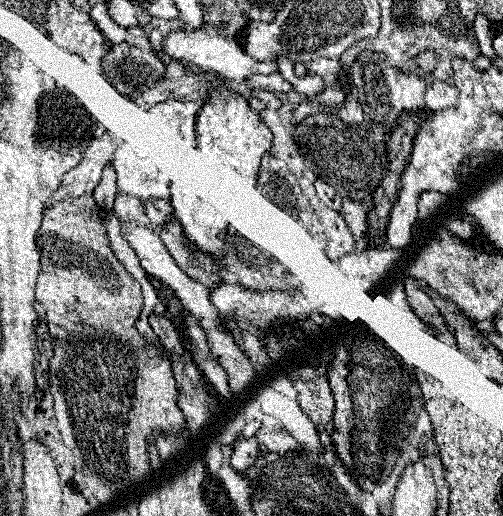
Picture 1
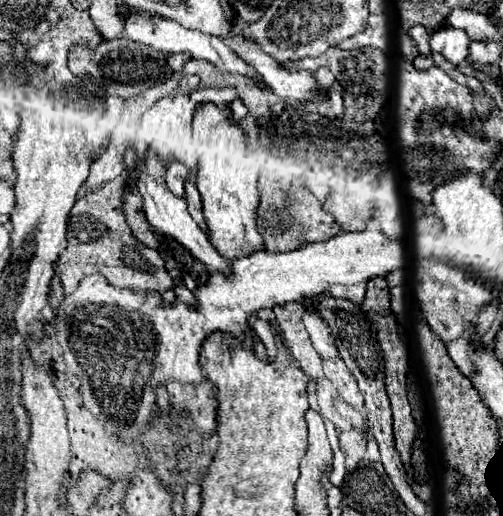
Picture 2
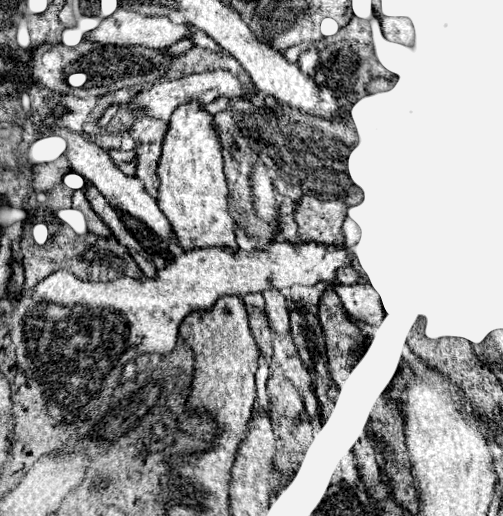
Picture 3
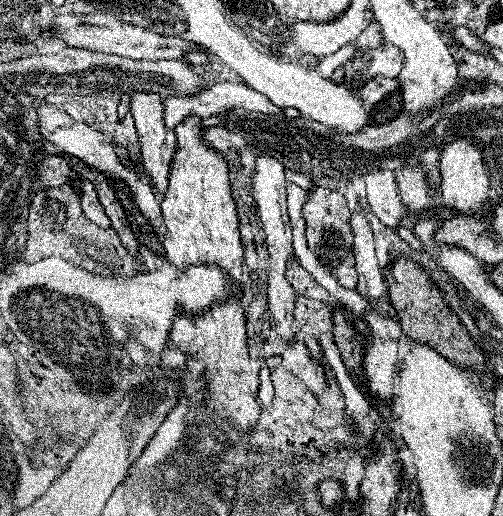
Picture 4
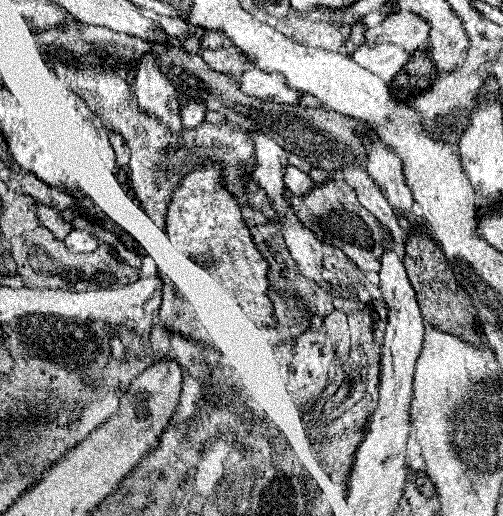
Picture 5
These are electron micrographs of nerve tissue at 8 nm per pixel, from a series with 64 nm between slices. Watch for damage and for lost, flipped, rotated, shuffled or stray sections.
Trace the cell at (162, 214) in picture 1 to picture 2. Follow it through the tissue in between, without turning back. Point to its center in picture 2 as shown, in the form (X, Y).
(176, 177)

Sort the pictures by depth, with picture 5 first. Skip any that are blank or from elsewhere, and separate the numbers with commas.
5, 4, 3, 2, 1

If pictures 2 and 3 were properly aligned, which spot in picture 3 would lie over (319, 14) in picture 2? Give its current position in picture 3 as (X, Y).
(300, 9)

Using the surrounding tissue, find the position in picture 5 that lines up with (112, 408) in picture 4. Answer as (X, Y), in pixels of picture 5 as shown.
(103, 418)

